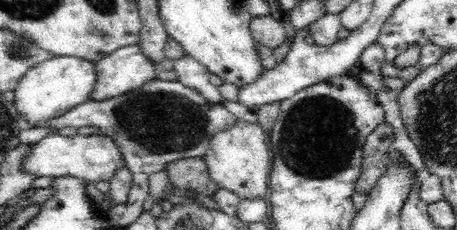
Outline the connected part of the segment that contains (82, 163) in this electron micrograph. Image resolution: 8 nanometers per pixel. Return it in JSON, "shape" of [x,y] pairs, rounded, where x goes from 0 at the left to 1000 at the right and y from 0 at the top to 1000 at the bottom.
{"shape":[[[120,570],[70,626],[68,661],[50,704],[50,735],[72,761],[72,774],[162,765],[212,796],[219,783],[241,787],[269,713],[274,713],[269,665],[241,591],[212,578],[184,591],[168,578],[158,596],[142,596]]]}

